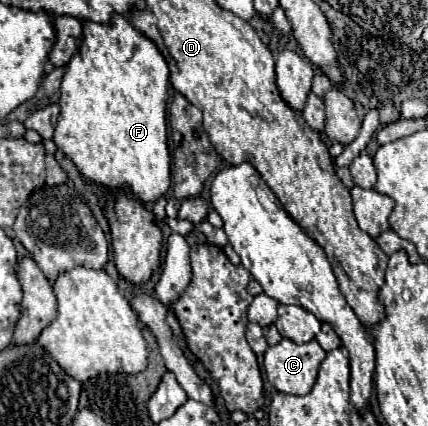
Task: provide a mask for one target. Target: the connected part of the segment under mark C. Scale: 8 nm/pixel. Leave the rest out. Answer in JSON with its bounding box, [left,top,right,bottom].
[264,338,326,394]

